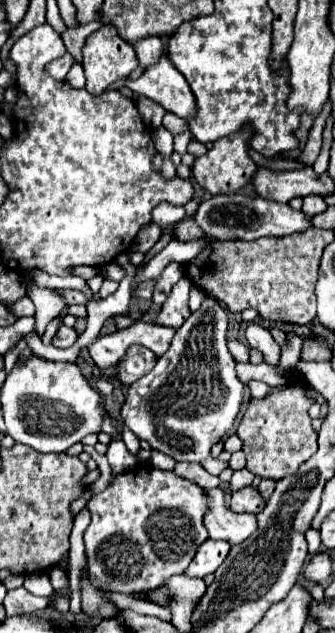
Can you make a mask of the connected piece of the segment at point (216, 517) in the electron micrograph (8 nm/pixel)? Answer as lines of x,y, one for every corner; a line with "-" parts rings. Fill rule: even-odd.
220,487
202,489
208,499
208,511
204,513
204,527
212,539
226,539
232,545
242,543
256,531
256,515
232,513
226,505
226,491

